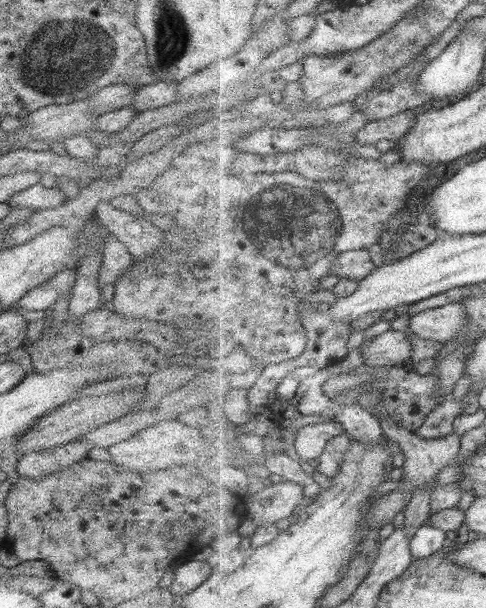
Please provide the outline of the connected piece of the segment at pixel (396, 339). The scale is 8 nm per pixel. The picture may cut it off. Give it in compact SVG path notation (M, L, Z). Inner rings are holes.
M394 329L365 341L362 348L364 364L372 367L403 368L412 363L414 353L414 343L408 332Z

